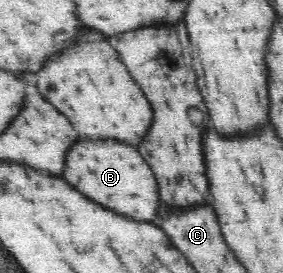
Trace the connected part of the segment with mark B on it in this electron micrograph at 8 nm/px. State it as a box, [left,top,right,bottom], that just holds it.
[66,141,163,223]

